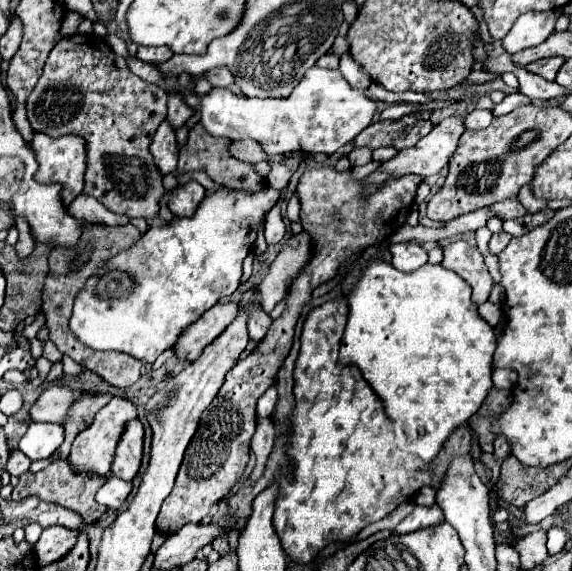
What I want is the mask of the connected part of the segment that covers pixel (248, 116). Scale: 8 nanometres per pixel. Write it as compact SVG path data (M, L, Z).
M321 67L309 69L309 73L305 73L297 89L293 89L289 99L249 99L243 95L233 95L229 89L211 89L211 93L201 97L199 101L201 101L199 121L207 129L207 133L227 139L255 139L267 155L289 155L293 151L303 151L311 155L317 153L333 155L339 147L353 141L365 127L369 127L377 111L375 101L371 101L363 91L353 89L339 69Z

